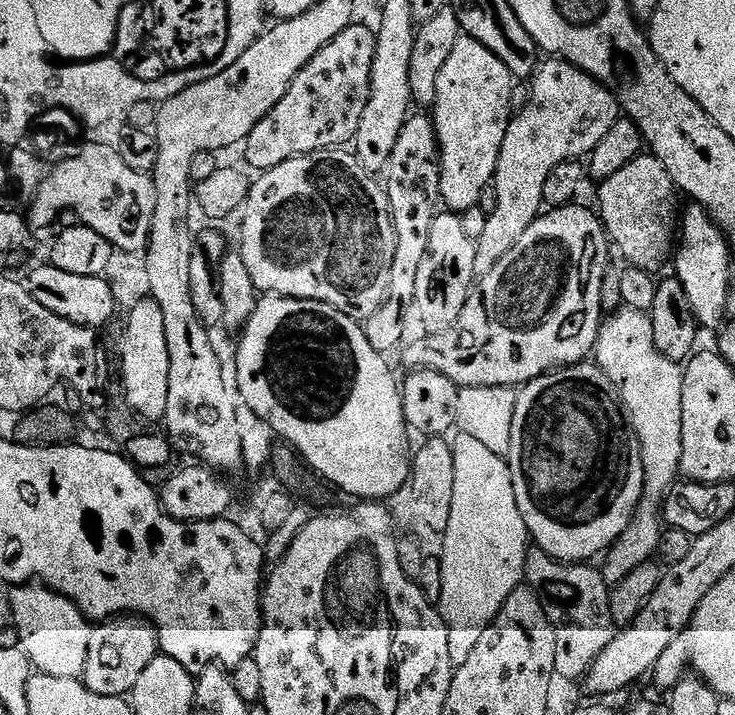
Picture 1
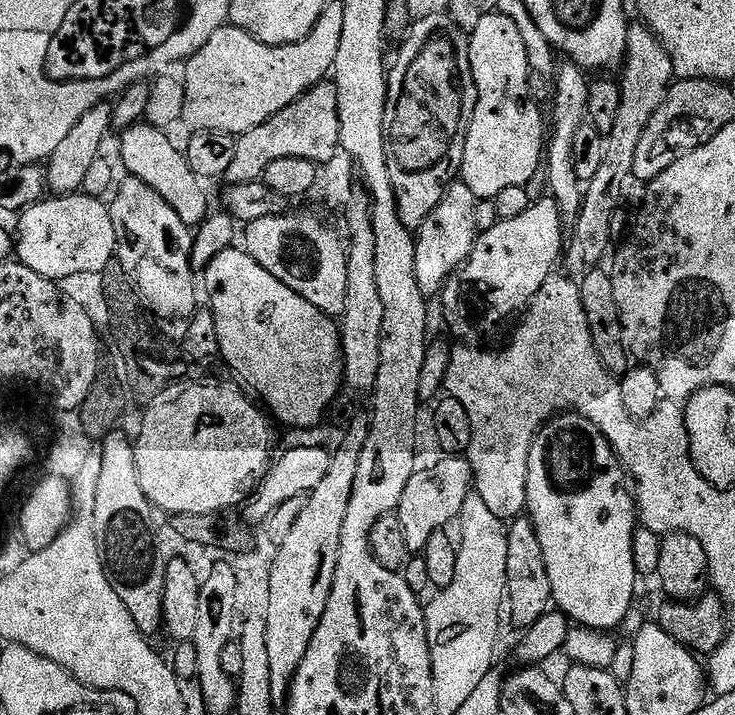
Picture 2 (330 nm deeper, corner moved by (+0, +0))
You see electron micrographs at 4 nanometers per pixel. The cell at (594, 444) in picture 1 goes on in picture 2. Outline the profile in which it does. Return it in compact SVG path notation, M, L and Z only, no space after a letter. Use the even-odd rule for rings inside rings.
M568 410L553 416L532 444L524 490L528 498L527 515L536 528L538 542L542 542L555 607L581 628L616 630L627 618L636 596L634 536L638 509L630 477L602 430L578 412Z

